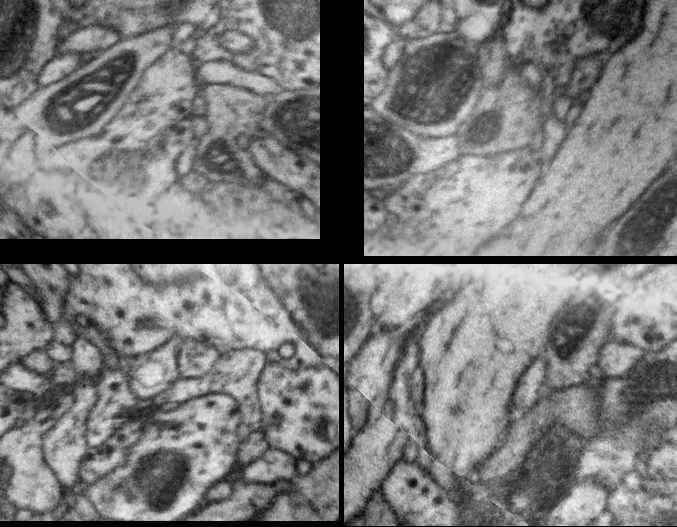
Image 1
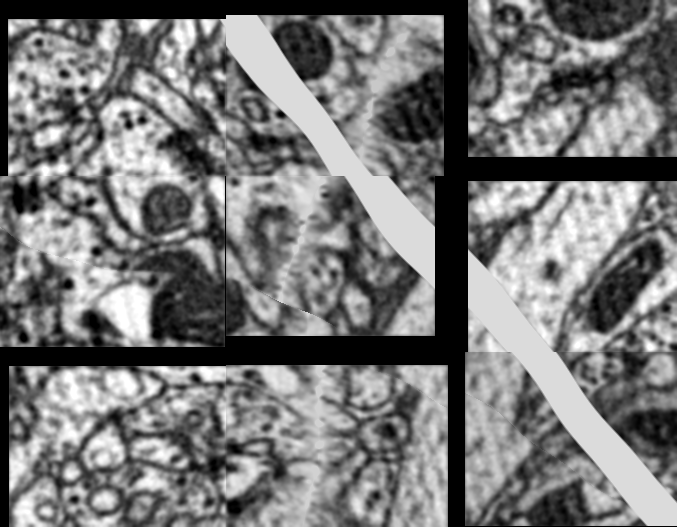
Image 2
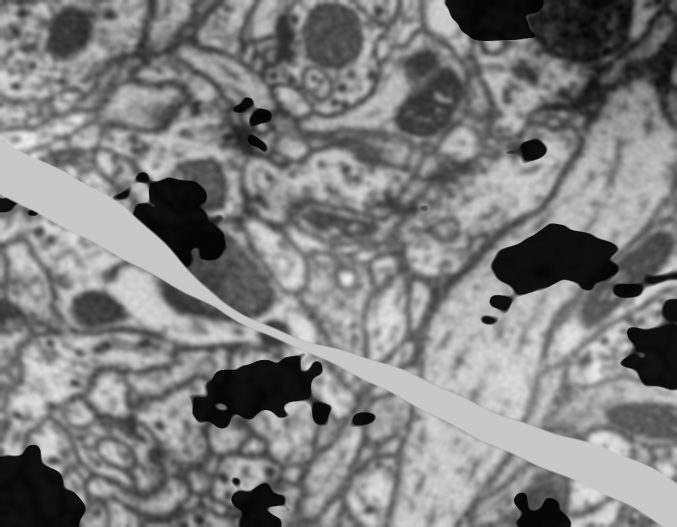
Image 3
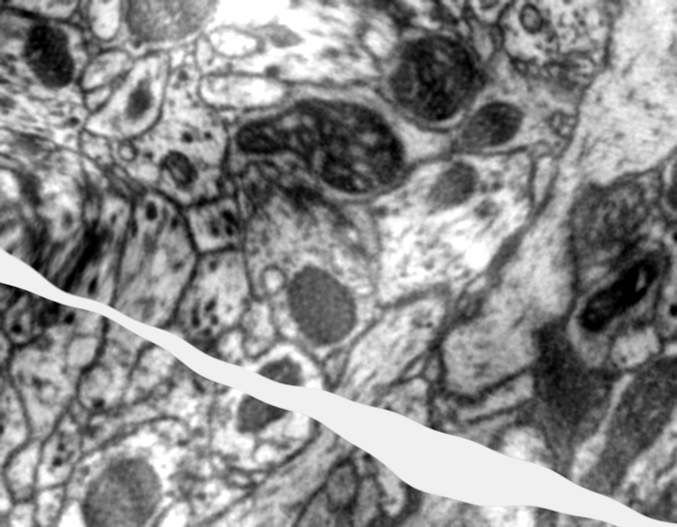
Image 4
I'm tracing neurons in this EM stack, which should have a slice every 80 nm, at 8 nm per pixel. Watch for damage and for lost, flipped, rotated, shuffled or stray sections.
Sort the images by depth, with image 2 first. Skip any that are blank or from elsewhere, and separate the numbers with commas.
2, 3, 1, 4

